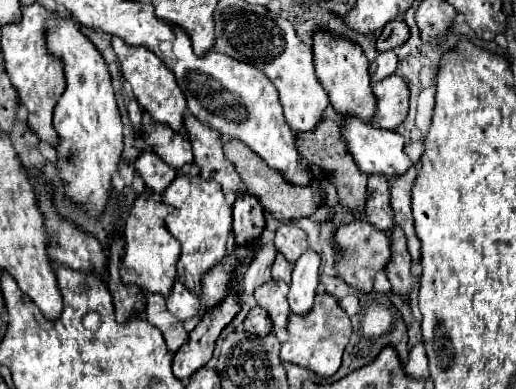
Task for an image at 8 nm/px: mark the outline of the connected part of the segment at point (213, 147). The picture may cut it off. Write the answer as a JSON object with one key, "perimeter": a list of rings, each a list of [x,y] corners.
{"perimeter":[[[185,117],[185,131],[193,145],[193,161],[201,169],[201,179],[221,183],[227,195],[241,191],[241,179],[231,161],[223,155],[223,141],[217,131],[199,123],[195,117]]]}

